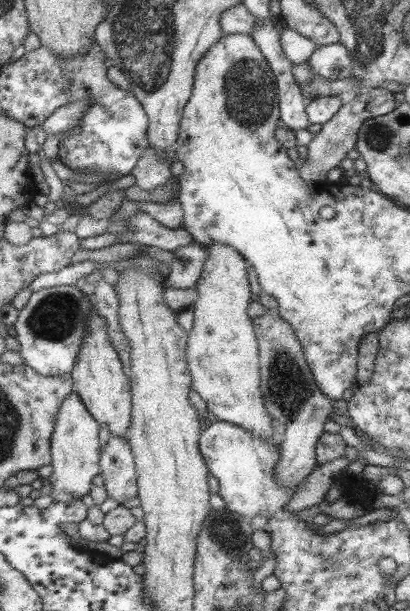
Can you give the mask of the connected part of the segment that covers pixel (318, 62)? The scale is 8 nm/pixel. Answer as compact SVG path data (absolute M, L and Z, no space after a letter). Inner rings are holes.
M340 43L332 45L317 45L313 56L306 64L311 66L314 72L328 80L336 80L352 77L354 68L352 55Z

